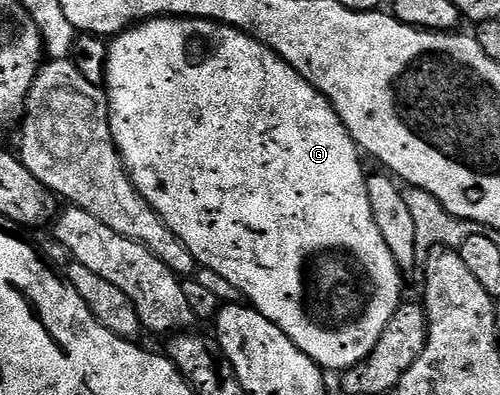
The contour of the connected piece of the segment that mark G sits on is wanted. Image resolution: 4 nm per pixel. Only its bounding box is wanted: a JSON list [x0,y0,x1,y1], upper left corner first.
[104,19,402,373]

